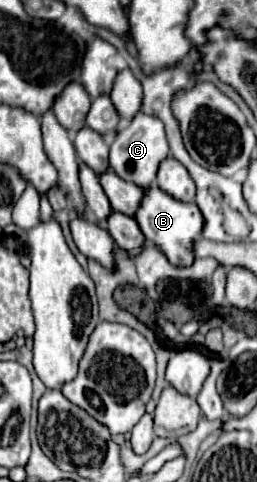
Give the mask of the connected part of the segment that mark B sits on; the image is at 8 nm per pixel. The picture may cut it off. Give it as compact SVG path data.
M148 187L146 195L144 195L144 201L142 201L140 209L136 211L136 221L142 229L142 233L146 235L146 239L158 251L162 251L164 257L172 265L190 267L194 263L192 243L194 243L196 237L202 235L202 229L204 229L204 217L202 217L202 213L198 213L198 205L176 201L174 197L166 195L158 187Z

